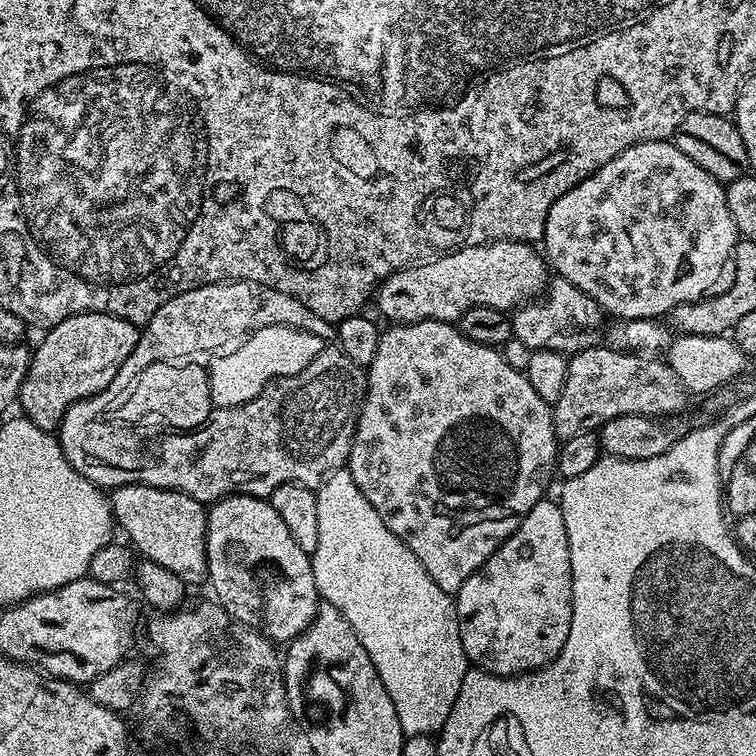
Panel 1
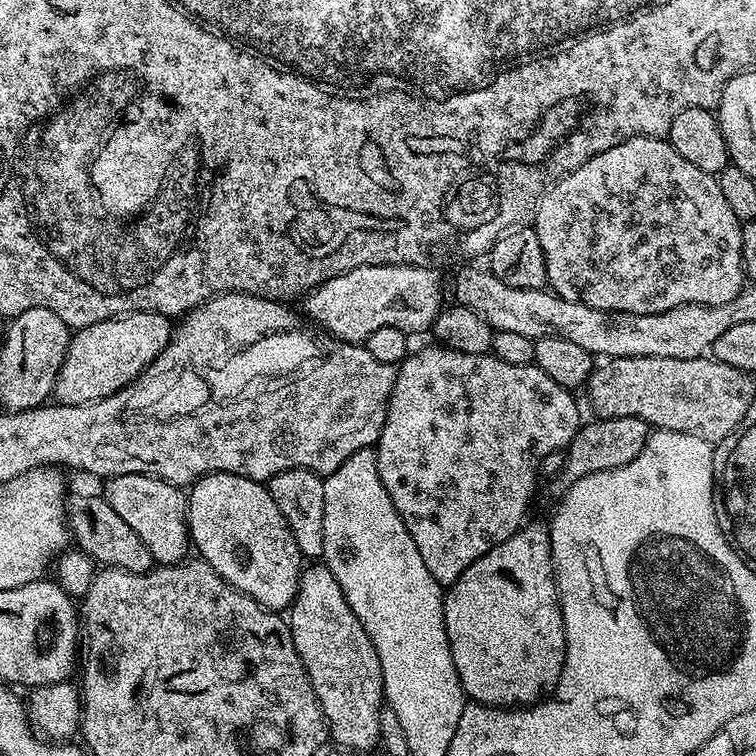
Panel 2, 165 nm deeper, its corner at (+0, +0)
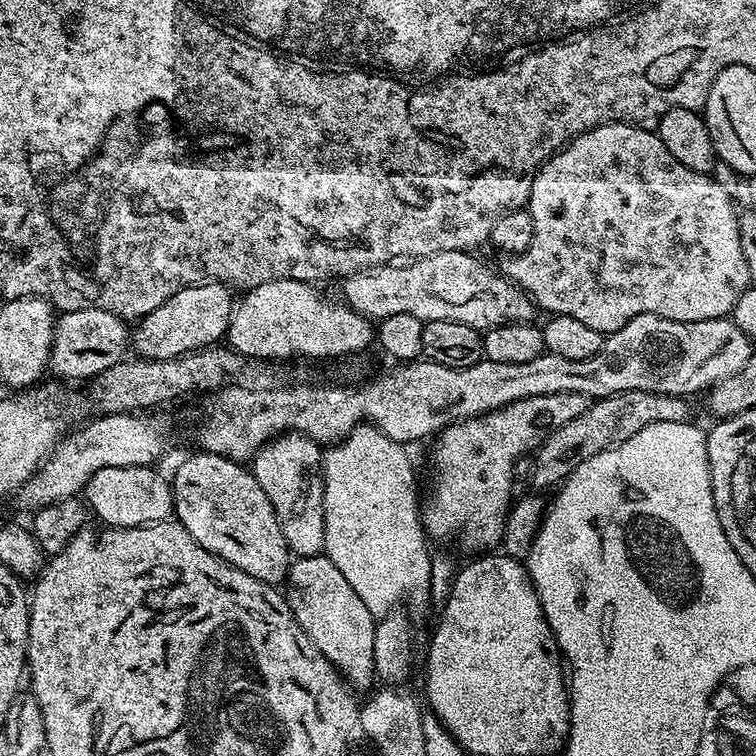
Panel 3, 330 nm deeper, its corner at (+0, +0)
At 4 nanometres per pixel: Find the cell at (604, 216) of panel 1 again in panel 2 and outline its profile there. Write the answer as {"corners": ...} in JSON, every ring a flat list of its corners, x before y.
{"corners":[[635,136,624,140,618,146,610,146,610,150,602,150,594,158,590,158,582,166,578,166,568,176,557,180,536,205,534,227,538,234,538,242,542,246,542,254,546,258,547,287,557,296,566,298,566,302,582,302,586,306,594,306,594,310,607,312,629,312,630,314,662,314,666,310,674,310,683,304,705,304,706,306,722,306,745,291,744,251,742,250,742,221,730,210,726,198,722,195,722,186,713,173,698,170,674,150,667,139,654,136]]}

